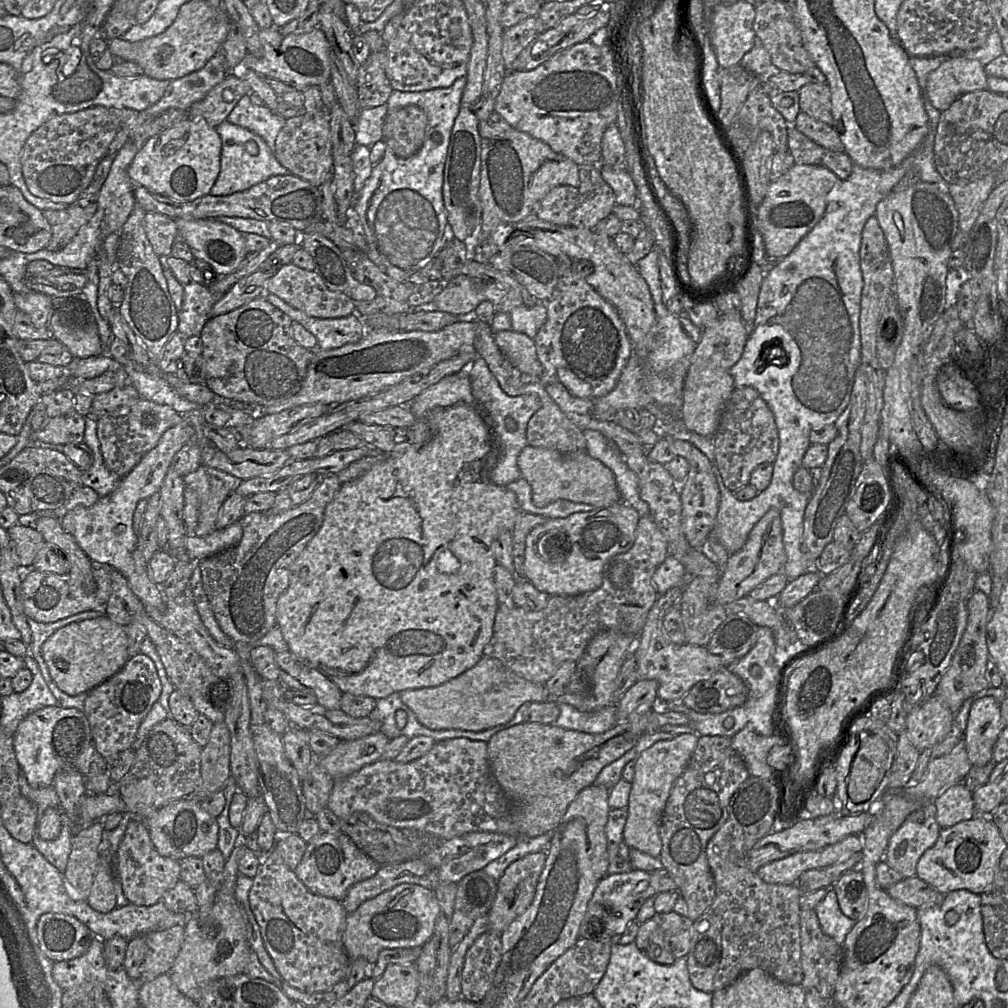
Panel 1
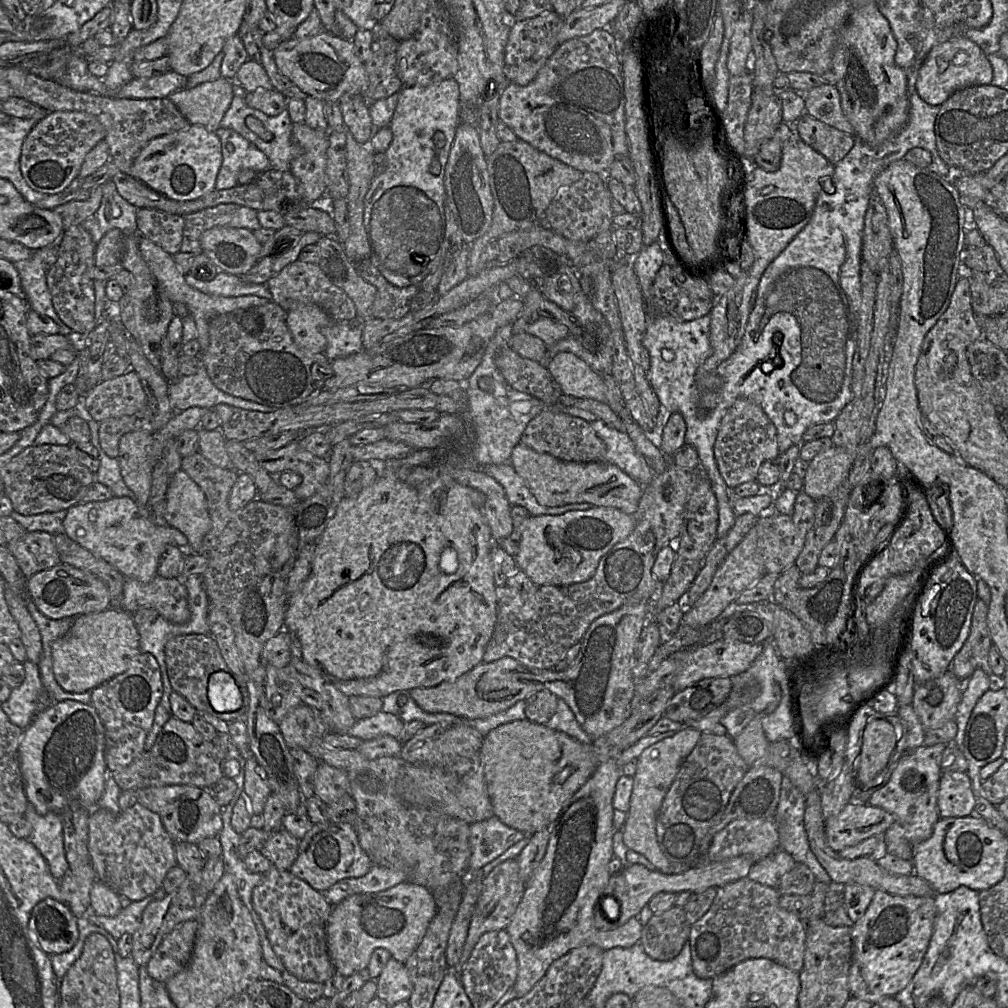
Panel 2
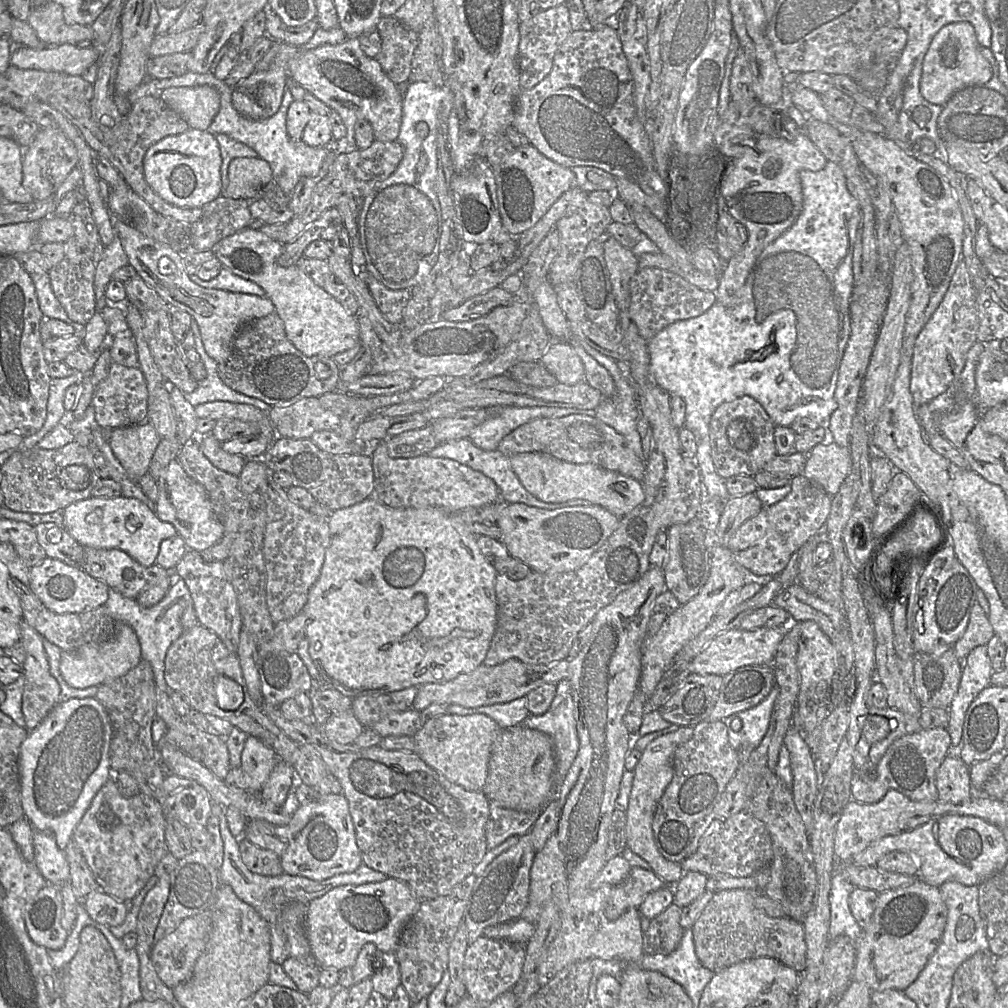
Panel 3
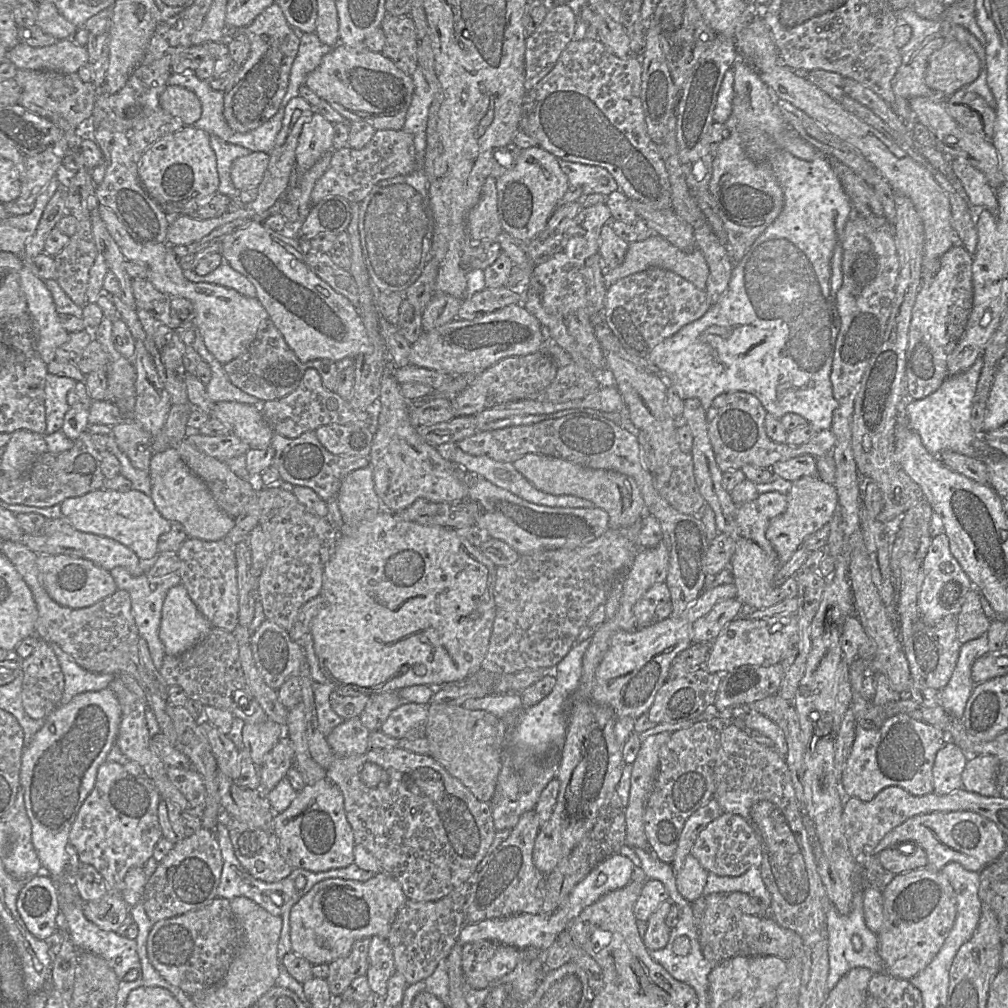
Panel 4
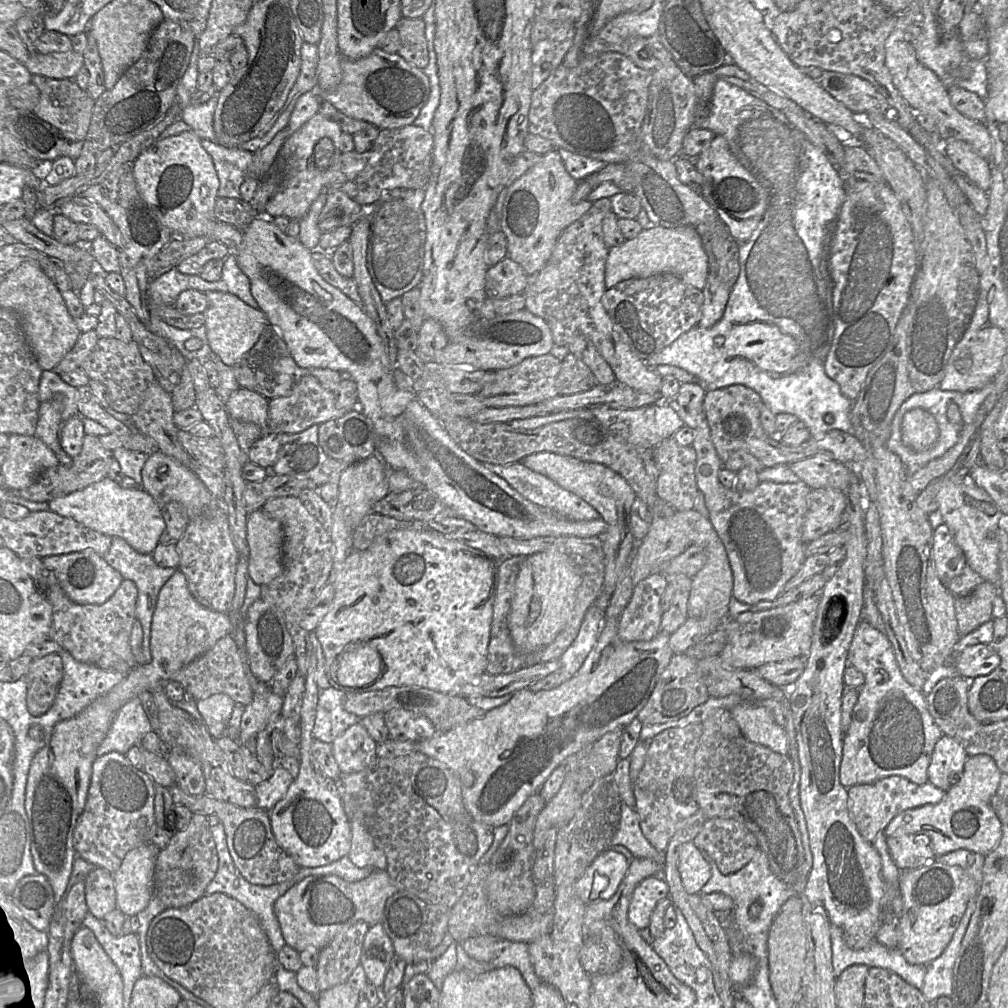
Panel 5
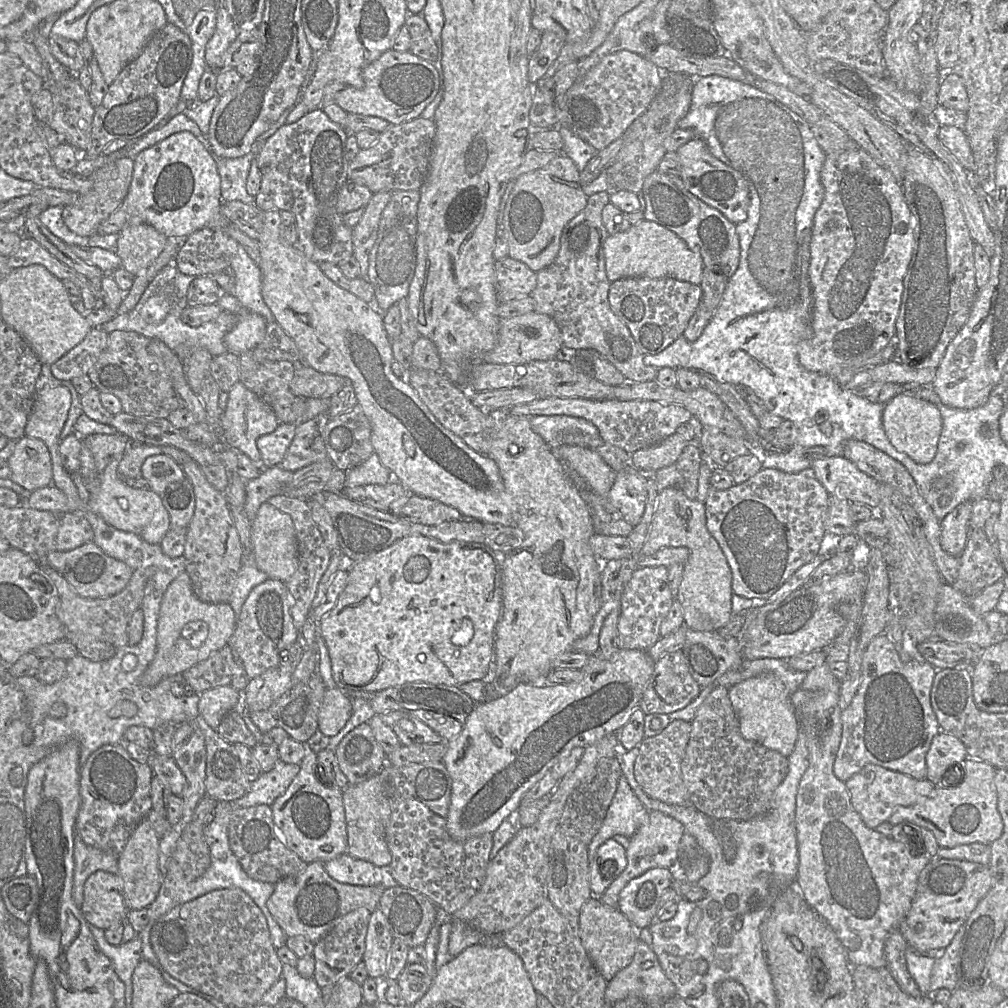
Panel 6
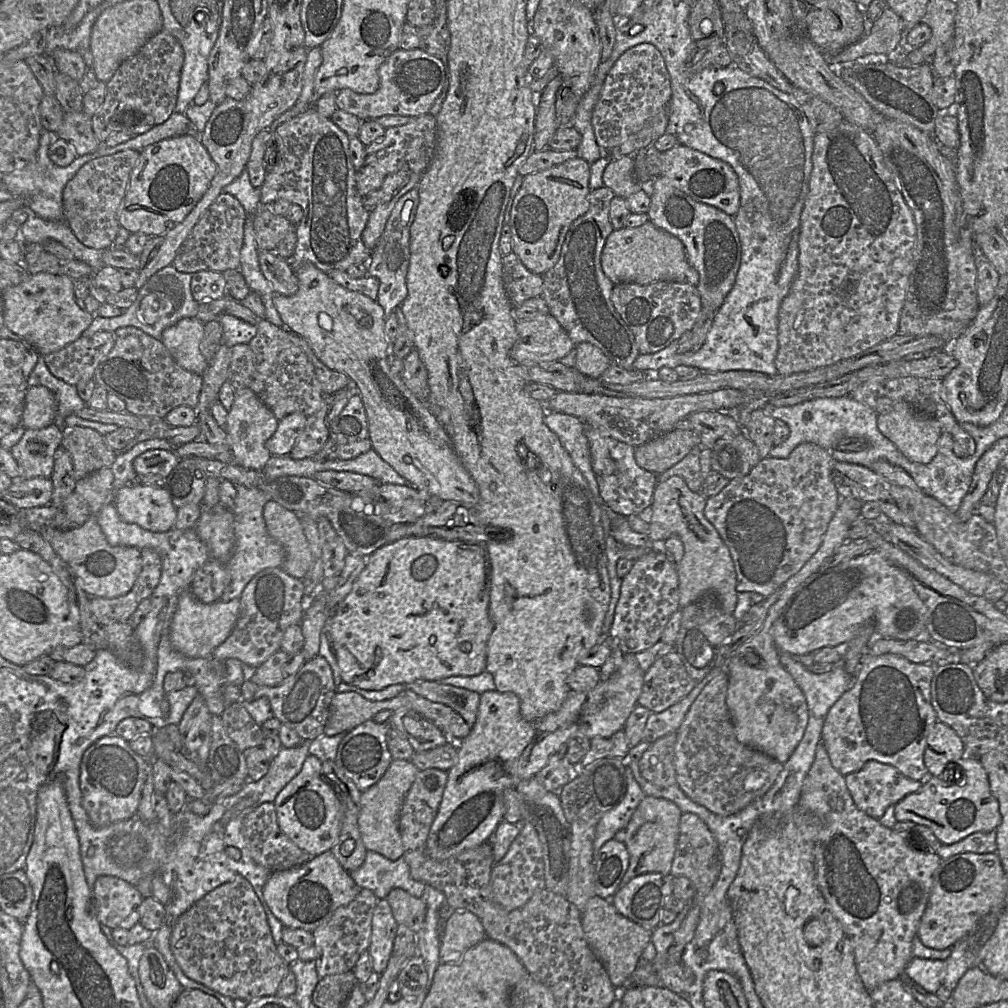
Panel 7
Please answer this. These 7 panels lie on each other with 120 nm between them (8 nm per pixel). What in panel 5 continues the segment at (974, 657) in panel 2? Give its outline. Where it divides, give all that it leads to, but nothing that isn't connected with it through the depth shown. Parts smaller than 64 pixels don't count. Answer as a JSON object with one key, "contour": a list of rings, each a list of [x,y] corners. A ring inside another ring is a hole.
{"contour":[[[984,581],[970,594],[955,597],[954,608],[960,637],[966,636],[993,619],[993,601],[997,595],[1000,595],[999,586]]]}

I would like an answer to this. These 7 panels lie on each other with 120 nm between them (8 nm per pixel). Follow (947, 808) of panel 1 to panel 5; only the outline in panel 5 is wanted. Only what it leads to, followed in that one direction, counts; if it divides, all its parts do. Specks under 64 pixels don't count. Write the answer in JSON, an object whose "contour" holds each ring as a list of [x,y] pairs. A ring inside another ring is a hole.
{"contour":[[[943,735],[936,743],[930,765],[928,782],[935,787],[947,791],[962,777],[968,754],[953,738]]]}

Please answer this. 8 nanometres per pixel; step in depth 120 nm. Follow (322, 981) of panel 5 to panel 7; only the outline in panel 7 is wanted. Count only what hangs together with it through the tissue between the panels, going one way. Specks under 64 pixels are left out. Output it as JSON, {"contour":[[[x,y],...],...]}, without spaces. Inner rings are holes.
{"contour":[[[362,888],[356,898],[348,905],[339,907],[328,922],[315,929],[313,933],[316,948],[316,970],[319,978],[354,970],[361,954],[368,950],[372,932],[372,919],[378,898],[369,890]]]}

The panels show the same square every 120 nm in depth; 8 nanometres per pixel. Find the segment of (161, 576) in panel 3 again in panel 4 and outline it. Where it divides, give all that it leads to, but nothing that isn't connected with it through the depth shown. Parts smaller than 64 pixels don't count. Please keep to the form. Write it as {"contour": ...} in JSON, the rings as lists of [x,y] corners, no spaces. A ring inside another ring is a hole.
{"contour":[[[64,517],[48,519],[45,526],[38,532],[38,535],[24,533],[21,536],[20,543],[38,555],[68,555],[75,558],[83,558],[108,571],[120,566],[136,577],[148,573],[157,562],[157,556],[149,560],[140,559],[130,548],[114,539],[81,532],[75,529]]]}

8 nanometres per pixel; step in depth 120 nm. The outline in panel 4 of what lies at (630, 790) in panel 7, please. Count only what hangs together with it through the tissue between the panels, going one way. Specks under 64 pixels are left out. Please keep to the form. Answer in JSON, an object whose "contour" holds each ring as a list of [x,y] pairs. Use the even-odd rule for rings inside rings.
{"contour":[[[632,848],[641,862],[647,880],[659,880],[665,886],[669,901],[677,908],[681,908],[688,903],[685,898],[678,892],[676,887],[676,873],[670,864],[658,859],[652,849],[644,850],[641,848]]]}

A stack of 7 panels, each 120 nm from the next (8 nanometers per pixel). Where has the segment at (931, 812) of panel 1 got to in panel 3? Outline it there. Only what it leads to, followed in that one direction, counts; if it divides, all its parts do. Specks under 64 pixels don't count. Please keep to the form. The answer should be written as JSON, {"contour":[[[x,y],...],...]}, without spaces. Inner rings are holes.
{"contour":[[[944,728],[920,729],[894,741],[877,764],[873,775],[855,772],[851,781],[852,800],[873,804],[889,790],[896,790],[913,801],[936,801],[935,777],[944,758],[949,754],[951,738]]]}

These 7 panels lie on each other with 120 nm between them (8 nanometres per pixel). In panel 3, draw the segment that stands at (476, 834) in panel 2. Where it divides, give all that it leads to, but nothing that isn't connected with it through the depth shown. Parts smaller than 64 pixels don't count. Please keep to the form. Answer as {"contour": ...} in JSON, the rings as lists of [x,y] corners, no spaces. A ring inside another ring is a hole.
{"contour":[[[489,802],[489,817],[485,825],[487,849],[493,849],[511,836],[527,834],[541,810],[518,811]]]}

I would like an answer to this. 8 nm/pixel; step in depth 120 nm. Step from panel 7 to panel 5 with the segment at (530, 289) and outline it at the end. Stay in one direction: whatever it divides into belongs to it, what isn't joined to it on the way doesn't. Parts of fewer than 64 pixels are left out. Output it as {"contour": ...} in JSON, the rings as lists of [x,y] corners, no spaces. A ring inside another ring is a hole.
{"contour":[[[511,258],[504,259],[488,268],[485,276],[487,297],[501,299],[524,292],[528,275],[524,269]]]}

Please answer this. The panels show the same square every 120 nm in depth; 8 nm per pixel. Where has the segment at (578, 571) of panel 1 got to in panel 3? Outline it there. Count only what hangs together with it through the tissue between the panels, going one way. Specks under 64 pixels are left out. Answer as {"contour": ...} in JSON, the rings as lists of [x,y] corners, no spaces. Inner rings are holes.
{"contour":[[[509,503],[499,514],[497,523],[501,529],[499,541],[511,556],[527,564],[533,571],[561,573],[581,568],[617,529],[619,521],[620,518],[601,506],[574,506],[546,510],[523,503]]]}

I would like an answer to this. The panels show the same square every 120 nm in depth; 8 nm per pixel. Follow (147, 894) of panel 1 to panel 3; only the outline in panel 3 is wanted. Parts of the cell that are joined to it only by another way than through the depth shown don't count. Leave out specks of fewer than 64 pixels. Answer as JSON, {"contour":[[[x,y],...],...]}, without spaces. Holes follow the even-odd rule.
{"contour":[[[111,777],[93,798],[91,805],[76,826],[72,840],[92,871],[98,890],[118,901],[130,902],[154,875],[159,861],[170,853],[165,841],[165,826],[166,818],[158,800],[142,793],[126,798],[120,793],[115,779]]]}

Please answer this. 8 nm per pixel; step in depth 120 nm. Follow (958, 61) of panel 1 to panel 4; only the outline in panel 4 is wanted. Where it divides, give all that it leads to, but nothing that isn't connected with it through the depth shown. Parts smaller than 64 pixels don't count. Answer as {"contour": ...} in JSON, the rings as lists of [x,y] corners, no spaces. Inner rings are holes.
{"contour":[[[946,42],[929,57],[925,84],[948,98],[972,83],[980,73],[980,60],[967,43]]]}

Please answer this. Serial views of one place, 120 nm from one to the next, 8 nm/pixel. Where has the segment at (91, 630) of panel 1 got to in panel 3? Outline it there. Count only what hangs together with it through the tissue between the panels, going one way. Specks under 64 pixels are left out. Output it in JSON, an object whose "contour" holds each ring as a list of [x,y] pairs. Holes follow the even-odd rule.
{"contour":[[[116,622],[114,635],[110,639],[87,643],[72,651],[62,651],[60,672],[65,682],[73,688],[98,687],[102,683],[126,674],[141,659],[141,647],[134,629],[124,622]]]}

